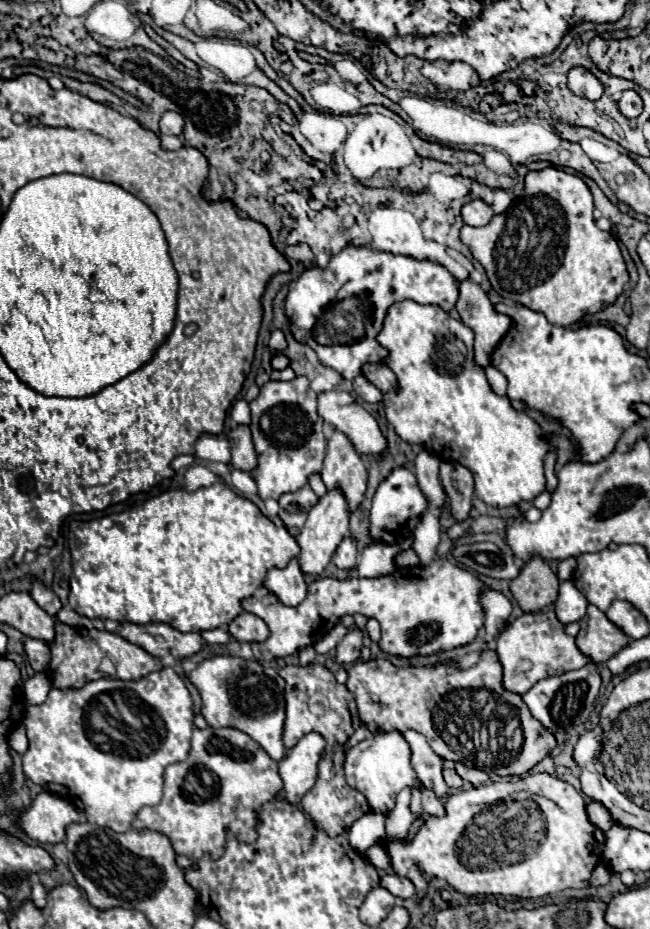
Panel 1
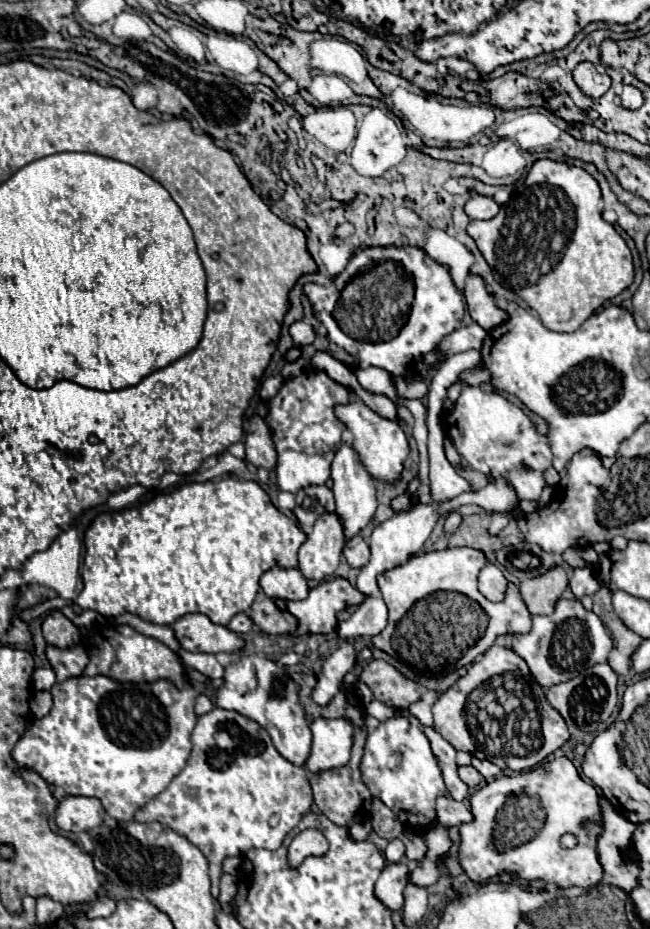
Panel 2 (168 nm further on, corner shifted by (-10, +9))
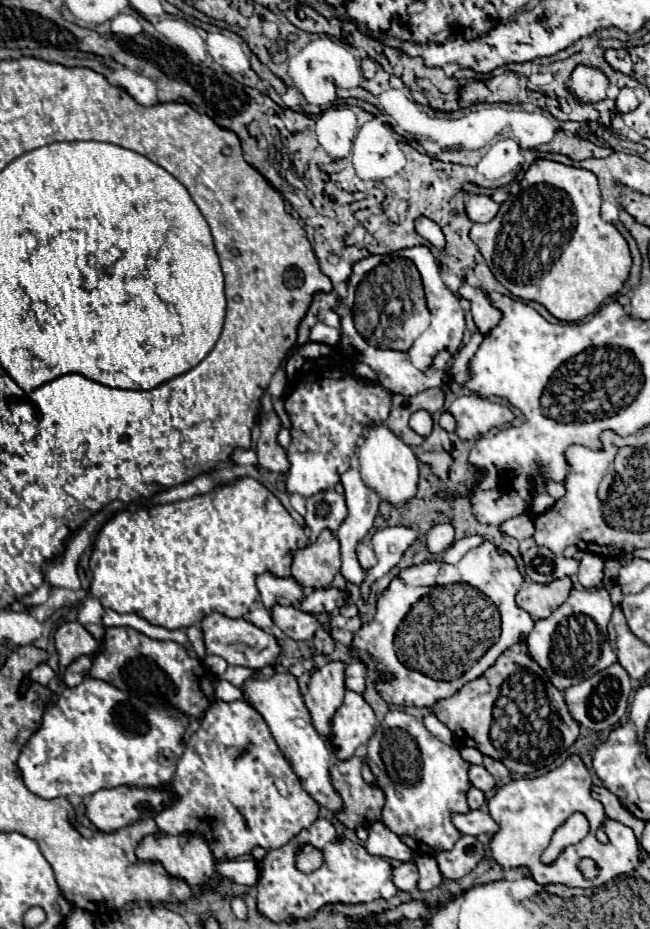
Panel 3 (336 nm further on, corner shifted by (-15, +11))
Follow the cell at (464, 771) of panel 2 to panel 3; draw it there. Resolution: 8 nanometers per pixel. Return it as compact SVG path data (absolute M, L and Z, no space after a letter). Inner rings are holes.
M483 765L469 767L469 781L473 787L477 787L481 791L491 791L495 787L495 779L487 773L487 769Z

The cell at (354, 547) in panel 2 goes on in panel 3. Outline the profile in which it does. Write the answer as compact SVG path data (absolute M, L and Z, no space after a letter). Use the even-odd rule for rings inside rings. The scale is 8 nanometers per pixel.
M365 543L357 545L357 559L359 559L359 563L361 563L363 569L369 569L369 567L373 567L377 563L373 549L369 545L365 545Z

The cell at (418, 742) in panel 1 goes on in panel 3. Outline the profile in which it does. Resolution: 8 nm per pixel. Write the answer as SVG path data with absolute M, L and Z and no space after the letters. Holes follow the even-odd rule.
M471 787L471 789L467 791L467 803L469 803L471 809L481 809L481 807L485 807L485 793L479 791L479 789L475 789L475 787Z

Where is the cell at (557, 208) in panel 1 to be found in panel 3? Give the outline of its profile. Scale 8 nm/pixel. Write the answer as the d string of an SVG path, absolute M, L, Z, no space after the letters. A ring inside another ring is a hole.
M537 159L527 169L521 181L521 191L501 205L495 219L489 223L473 223L471 239L477 243L495 279L505 289L523 301L541 303L559 321L575 323L595 313L607 297L617 295L623 289L633 263L627 241L615 225L601 219L599 209L601 191L597 177L591 171L549 159Z

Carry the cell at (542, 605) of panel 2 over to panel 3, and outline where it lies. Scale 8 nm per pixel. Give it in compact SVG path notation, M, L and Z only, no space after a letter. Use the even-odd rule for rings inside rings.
M555 579L551 583L531 583L517 593L517 605L531 617L545 619L563 605L571 591L571 579Z

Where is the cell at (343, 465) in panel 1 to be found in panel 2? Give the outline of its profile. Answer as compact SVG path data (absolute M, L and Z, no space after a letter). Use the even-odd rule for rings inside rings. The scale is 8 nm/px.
M342 445L332 463L332 479L334 479L334 497L336 497L336 513L344 525L346 539L358 535L374 517L376 511L376 495L374 495L374 479L368 475L364 465L360 463L356 451L348 445Z

